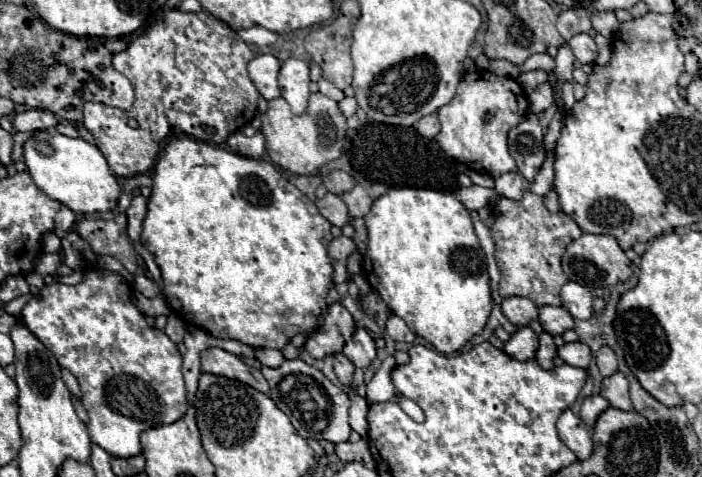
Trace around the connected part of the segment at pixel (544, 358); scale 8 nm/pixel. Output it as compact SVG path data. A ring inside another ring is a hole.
M542 333L540 335L540 347L538 347L538 351L536 351L536 361L538 361L538 365L542 367L542 369L552 369L554 367L554 357L556 357L556 353L558 353L558 349L556 349L556 345L554 345L554 341L552 341L552 335L550 333Z

